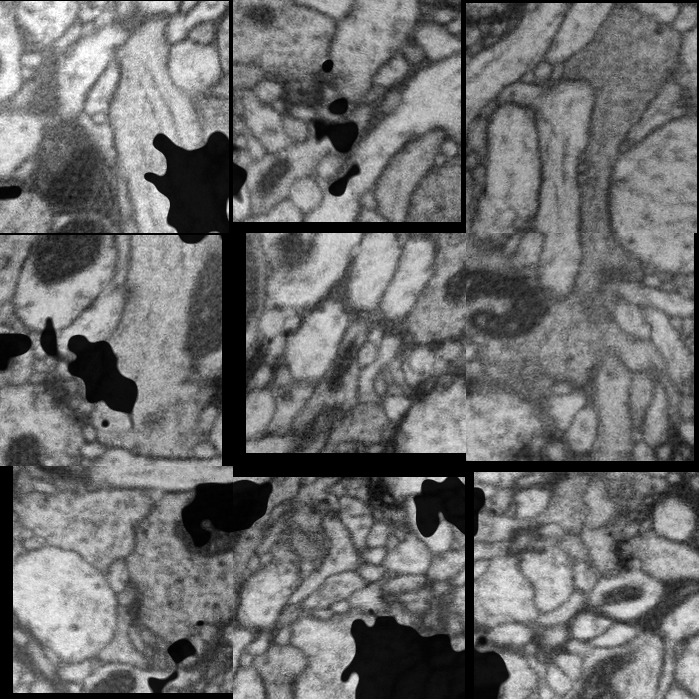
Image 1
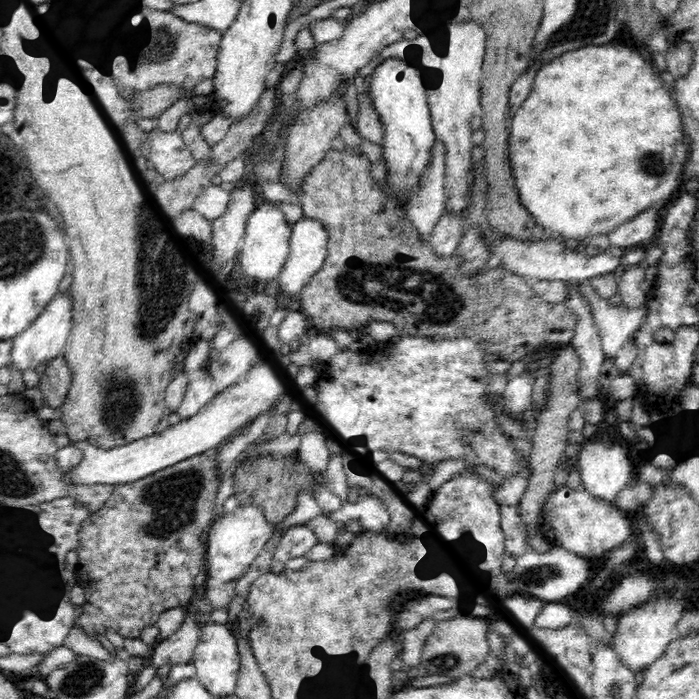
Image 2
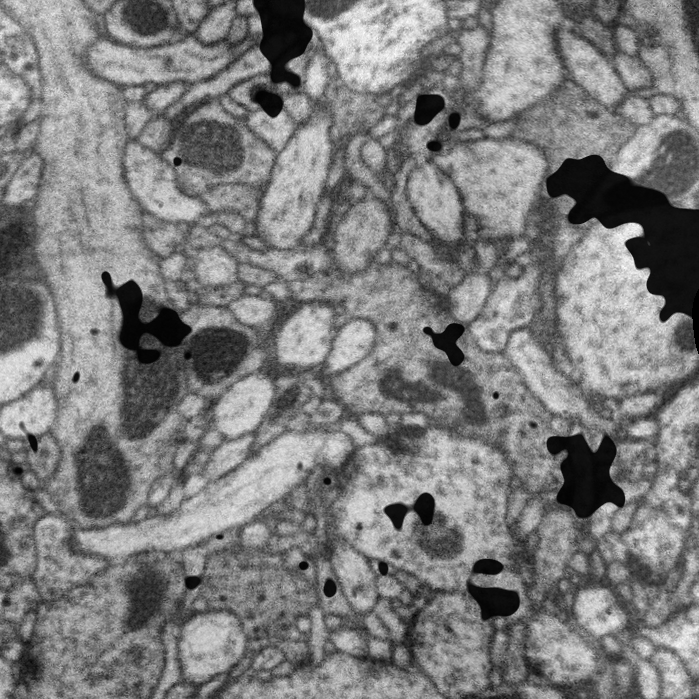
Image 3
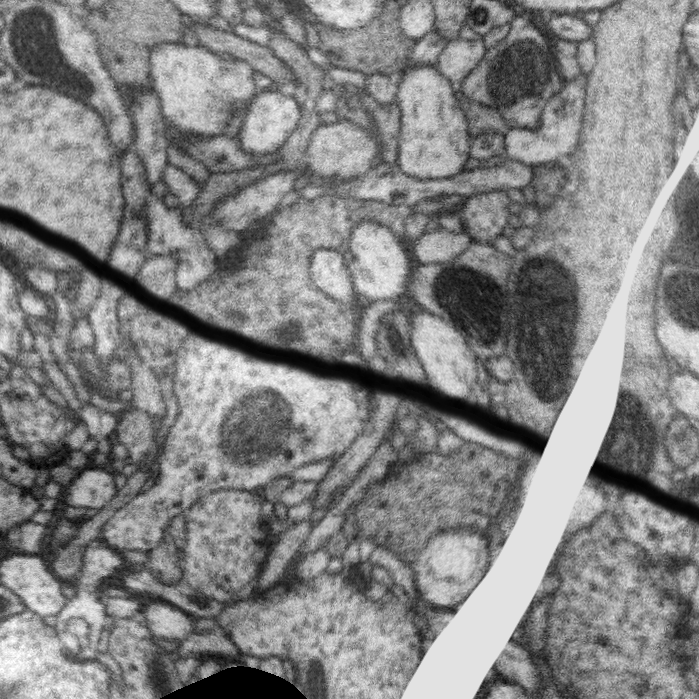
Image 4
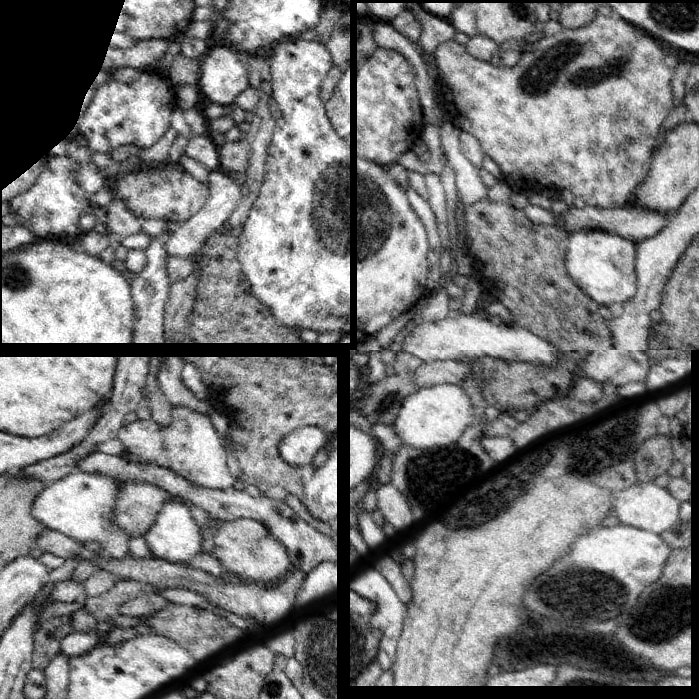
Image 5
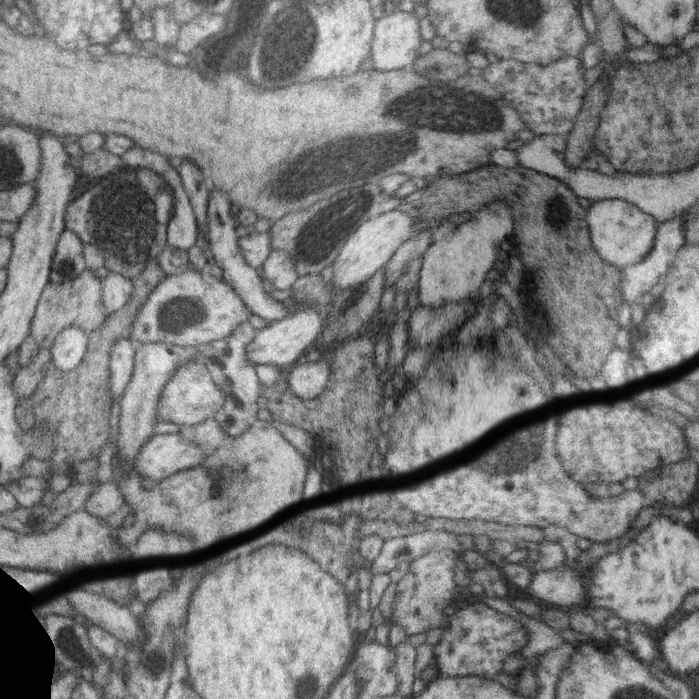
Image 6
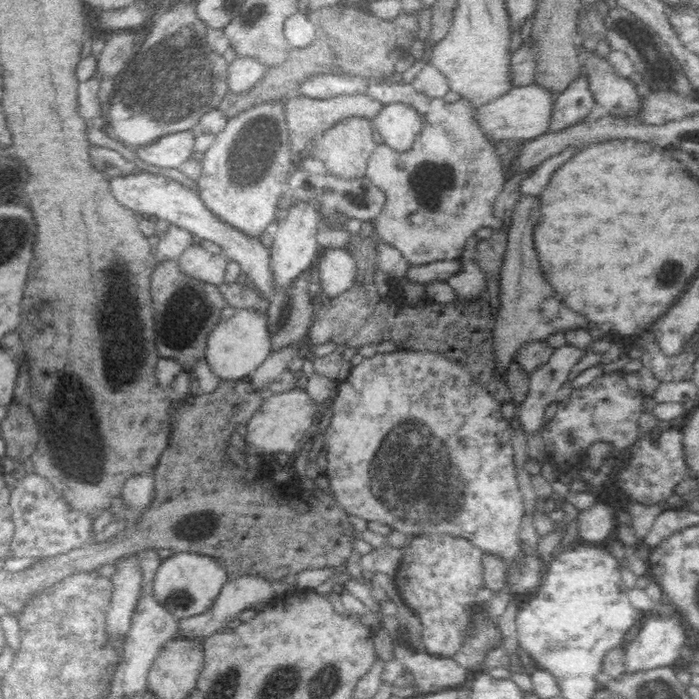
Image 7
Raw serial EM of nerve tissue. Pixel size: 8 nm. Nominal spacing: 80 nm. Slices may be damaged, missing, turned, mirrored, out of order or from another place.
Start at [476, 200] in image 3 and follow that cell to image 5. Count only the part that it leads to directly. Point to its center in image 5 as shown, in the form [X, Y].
[77, 506]

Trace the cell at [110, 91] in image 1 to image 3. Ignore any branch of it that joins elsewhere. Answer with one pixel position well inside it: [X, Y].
[22, 187]

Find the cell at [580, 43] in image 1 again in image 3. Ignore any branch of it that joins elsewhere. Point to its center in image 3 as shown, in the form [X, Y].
[523, 64]

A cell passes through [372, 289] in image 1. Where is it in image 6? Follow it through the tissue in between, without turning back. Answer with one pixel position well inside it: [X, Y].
[276, 346]

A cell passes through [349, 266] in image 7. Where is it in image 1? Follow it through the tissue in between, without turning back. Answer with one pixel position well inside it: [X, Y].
[416, 267]

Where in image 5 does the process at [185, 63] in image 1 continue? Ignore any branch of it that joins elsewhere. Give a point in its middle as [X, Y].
[389, 613]

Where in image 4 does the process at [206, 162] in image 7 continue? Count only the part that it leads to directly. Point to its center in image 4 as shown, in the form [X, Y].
[433, 146]

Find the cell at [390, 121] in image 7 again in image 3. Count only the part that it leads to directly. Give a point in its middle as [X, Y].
[435, 197]

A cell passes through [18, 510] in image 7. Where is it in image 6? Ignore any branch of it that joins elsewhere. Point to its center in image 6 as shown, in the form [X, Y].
[545, 95]

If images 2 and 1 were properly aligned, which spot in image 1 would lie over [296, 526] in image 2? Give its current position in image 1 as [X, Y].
[335, 573]

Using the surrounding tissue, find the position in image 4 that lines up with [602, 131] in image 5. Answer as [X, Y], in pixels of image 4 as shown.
[373, 668]

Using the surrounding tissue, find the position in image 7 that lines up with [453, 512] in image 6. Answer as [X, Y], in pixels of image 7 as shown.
[499, 446]

